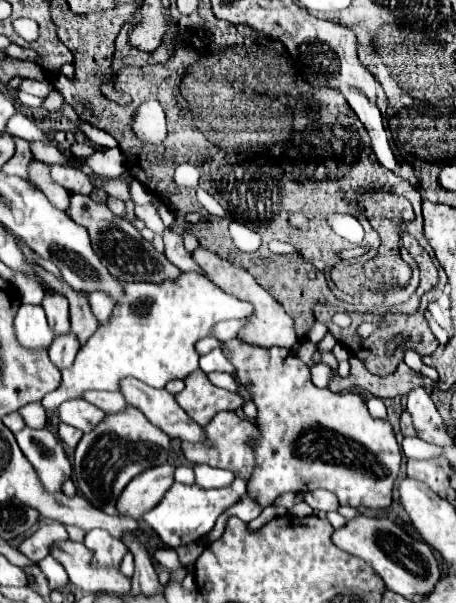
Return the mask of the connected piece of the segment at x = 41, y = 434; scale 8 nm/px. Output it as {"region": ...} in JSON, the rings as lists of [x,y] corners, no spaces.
{"region":[[[23,428],[17,432],[17,444],[25,458],[37,468],[37,476],[41,476],[41,484],[49,488],[49,492],[61,492],[61,486],[67,478],[71,478],[71,460],[57,436],[47,428]]]}

